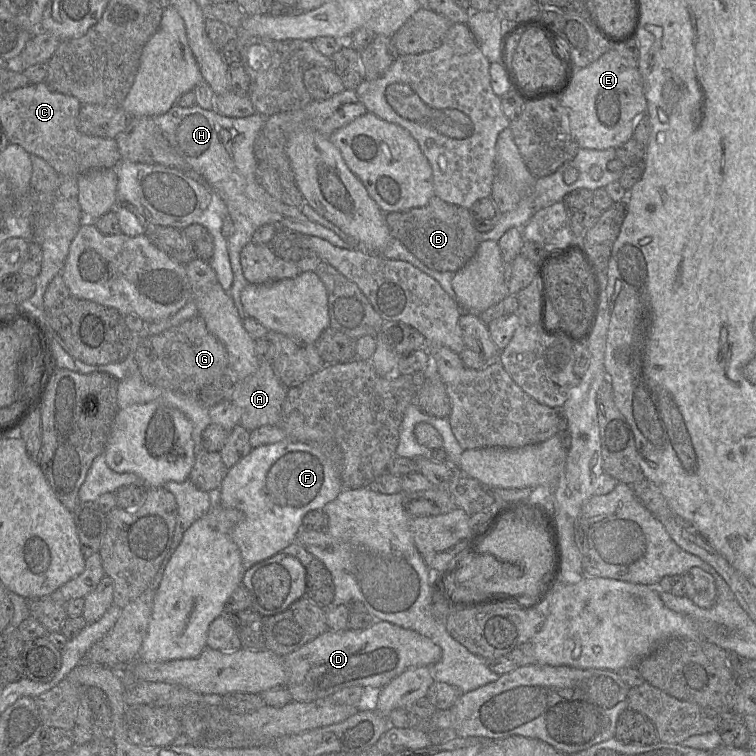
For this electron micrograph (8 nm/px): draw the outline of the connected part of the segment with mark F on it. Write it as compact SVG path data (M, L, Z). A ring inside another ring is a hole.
M294 440L258 446L228 469L219 487L220 504L235 508L244 514L244 519L232 529L232 540L238 546L244 568L266 560L296 541L302 529L302 519L313 510L322 510L343 490L339 468L321 447Z

